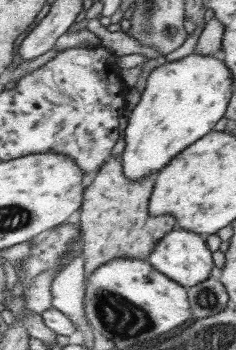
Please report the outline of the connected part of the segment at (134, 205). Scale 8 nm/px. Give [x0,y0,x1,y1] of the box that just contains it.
[80,155,175,280]

